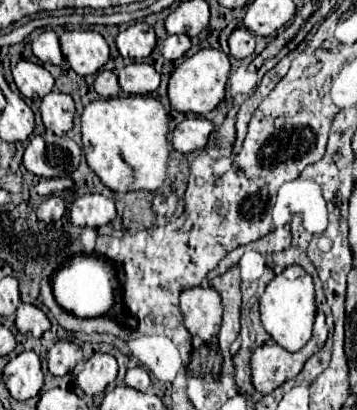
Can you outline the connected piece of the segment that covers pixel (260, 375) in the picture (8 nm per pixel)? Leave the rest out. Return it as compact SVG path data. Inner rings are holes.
M313 337L301 351L289 353L281 345L261 345L251 357L253 385L259 393L271 393L287 379L293 379L303 369L305 361L317 351L317 339Z

